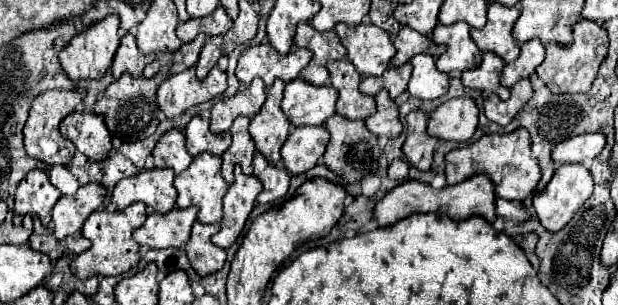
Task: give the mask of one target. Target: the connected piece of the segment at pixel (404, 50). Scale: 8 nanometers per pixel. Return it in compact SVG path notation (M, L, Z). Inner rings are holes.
M406 26L400 28L400 32L394 40L394 46L396 46L396 56L390 62L394 68L410 62L412 56L416 56L416 54L430 54L430 56L438 58L446 50L444 46L436 46L428 36L422 36Z

